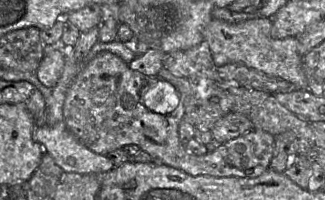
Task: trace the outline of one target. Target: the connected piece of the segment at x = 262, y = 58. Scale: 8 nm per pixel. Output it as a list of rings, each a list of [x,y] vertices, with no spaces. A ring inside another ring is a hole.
[[[255,16],[241,23],[229,23],[213,18],[203,30],[204,40],[209,44],[213,62],[217,66],[242,64],[267,75],[290,82],[295,89],[308,89],[302,67],[297,37],[274,39],[271,36],[272,18]]]

